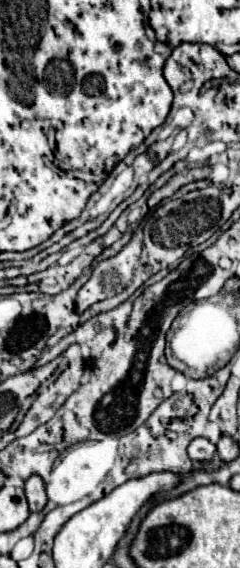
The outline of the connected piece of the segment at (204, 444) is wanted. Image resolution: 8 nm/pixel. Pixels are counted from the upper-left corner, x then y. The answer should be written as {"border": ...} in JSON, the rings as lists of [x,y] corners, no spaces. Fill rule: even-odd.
{"border":[[[194,438],[188,446],[188,456],[194,462],[208,462],[216,454],[216,446],[206,438]]]}

